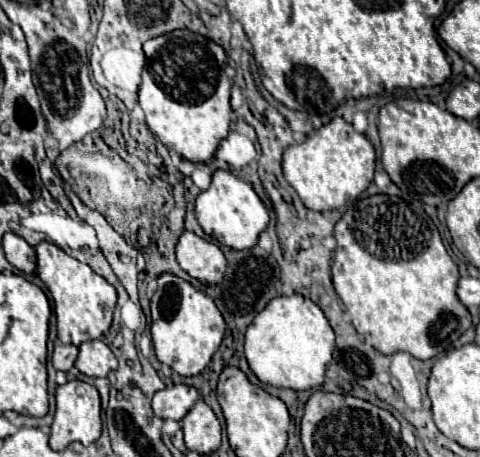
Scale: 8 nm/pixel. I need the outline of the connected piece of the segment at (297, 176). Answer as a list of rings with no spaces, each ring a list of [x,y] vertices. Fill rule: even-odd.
[[[334,114],[312,116],[312,124],[318,129],[314,136],[306,138],[302,144],[288,146],[282,156],[284,178],[296,190],[304,206],[316,212],[346,206],[346,202],[358,198],[374,178],[376,166],[374,146],[364,134],[354,132],[352,124],[333,116]]]

